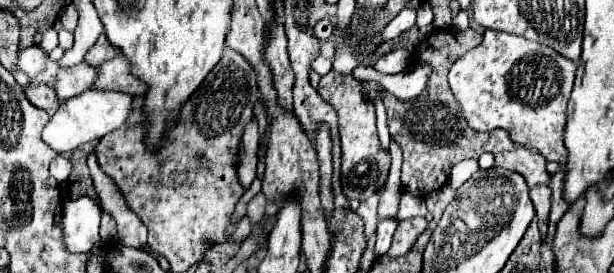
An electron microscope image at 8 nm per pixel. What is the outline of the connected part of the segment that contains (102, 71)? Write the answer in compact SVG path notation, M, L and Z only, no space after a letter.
M121 55L99 65L97 67L97 79L93 83L93 89L105 89L105 91L119 91L129 93L133 97L133 103L143 101L143 83L139 83L129 71L127 71L127 59Z

